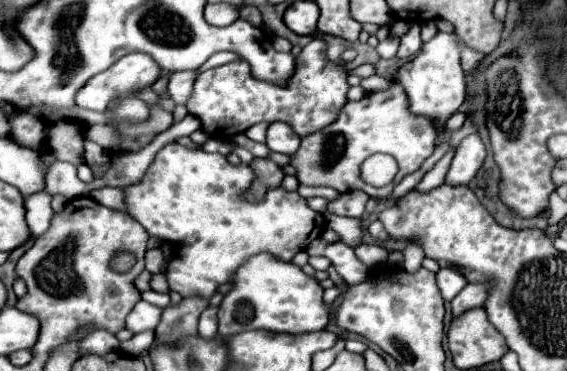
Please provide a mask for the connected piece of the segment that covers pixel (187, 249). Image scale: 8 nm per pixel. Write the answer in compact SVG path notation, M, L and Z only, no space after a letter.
M177 142L167 144L157 152L153 164L139 184L125 188L127 212L147 230L149 236L155 236L163 242L177 244L177 257L169 264L166 278L169 290L185 296L203 296L211 298L217 288L225 282L231 282L235 272L255 254L269 252L281 262L291 262L297 252L307 250L307 246L325 232L325 218L307 206L307 200L297 192L289 192L283 186L271 188L263 202L251 204L243 200L243 192L253 184L255 174L249 164L233 166L223 154L207 154L201 148L187 148Z

